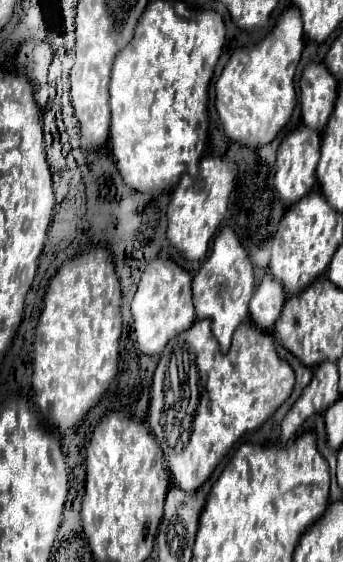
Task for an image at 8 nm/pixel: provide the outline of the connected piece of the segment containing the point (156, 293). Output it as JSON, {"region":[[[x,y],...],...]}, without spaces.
{"region":[[[154,258],[142,272],[136,294],[132,298],[132,318],[138,348],[144,354],[160,354],[170,338],[188,330],[196,320],[192,276],[188,274],[188,270],[178,266],[172,258]]]}

